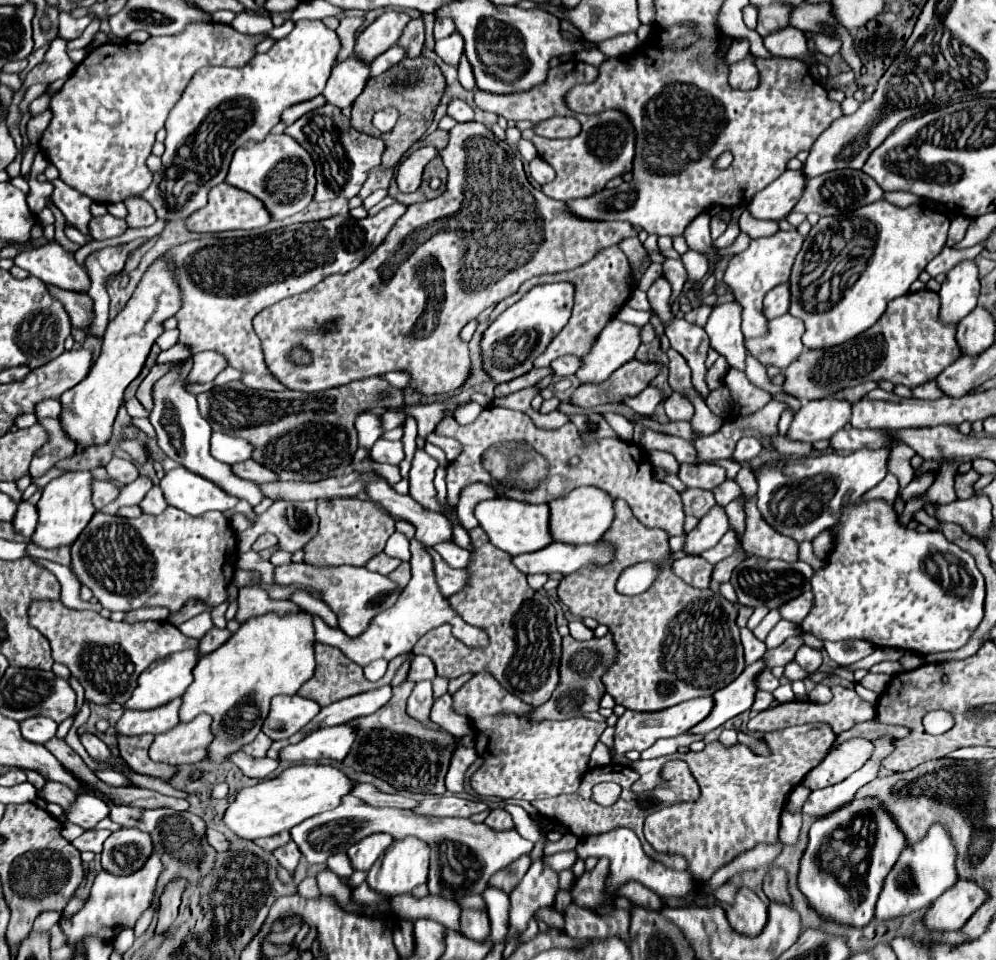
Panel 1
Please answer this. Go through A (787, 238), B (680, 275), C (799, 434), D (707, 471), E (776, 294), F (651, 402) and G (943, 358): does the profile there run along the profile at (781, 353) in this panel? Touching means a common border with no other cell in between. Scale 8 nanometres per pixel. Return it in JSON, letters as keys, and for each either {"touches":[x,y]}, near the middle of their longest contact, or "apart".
{"A":{"touches":[761,334]},"B":"apart","C":"apart","D":"apart","E":{"touches":[778,317]},"F":"apart","G":{"touches":[795,358]}}

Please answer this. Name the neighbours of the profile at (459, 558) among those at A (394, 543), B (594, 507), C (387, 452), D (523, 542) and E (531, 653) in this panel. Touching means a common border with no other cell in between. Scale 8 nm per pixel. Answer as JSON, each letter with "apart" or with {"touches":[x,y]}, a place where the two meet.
{"A":"apart","B":"apart","C":"apart","D":"apart","E":{"touches":[470,559]}}

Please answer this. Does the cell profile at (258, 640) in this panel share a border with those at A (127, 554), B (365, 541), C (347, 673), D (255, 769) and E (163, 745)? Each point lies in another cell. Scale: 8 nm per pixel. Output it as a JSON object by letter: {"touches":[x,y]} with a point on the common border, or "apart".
{"A":"apart","B":"apart","C":{"touches":[315,668]},"D":{"touches":[233,752]},"E":{"touches":[210,728]}}

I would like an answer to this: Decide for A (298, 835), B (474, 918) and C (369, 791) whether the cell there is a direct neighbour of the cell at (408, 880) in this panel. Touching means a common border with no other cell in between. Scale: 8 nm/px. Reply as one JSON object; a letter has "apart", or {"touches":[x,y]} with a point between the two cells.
{"A":{"touches":[428,848]},"B":"apart","C":"apart"}

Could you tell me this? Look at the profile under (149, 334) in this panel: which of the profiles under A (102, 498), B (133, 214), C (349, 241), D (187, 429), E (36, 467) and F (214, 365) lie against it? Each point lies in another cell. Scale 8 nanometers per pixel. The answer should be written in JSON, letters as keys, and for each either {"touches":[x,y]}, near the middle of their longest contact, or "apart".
{"A":"apart","B":"apart","C":{"touches":[177,281]},"D":"apart","E":{"touches":[66,434]},"F":"apart"}

